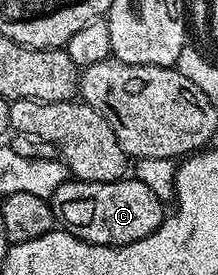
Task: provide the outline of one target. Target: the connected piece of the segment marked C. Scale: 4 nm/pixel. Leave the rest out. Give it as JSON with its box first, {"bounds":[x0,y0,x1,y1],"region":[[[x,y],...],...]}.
{"bounds":[51,177,167,247],"region":[[[135,177],[118,179],[116,183],[88,183],[82,179],[66,178],[65,183],[59,185],[59,189],[55,189],[51,196],[51,206],[54,220],[64,230],[70,231],[76,239],[93,243],[97,247],[125,247],[128,243],[139,241],[155,233],[167,214],[162,199],[155,197],[155,193],[151,193],[151,189],[147,189],[147,185]]]}

